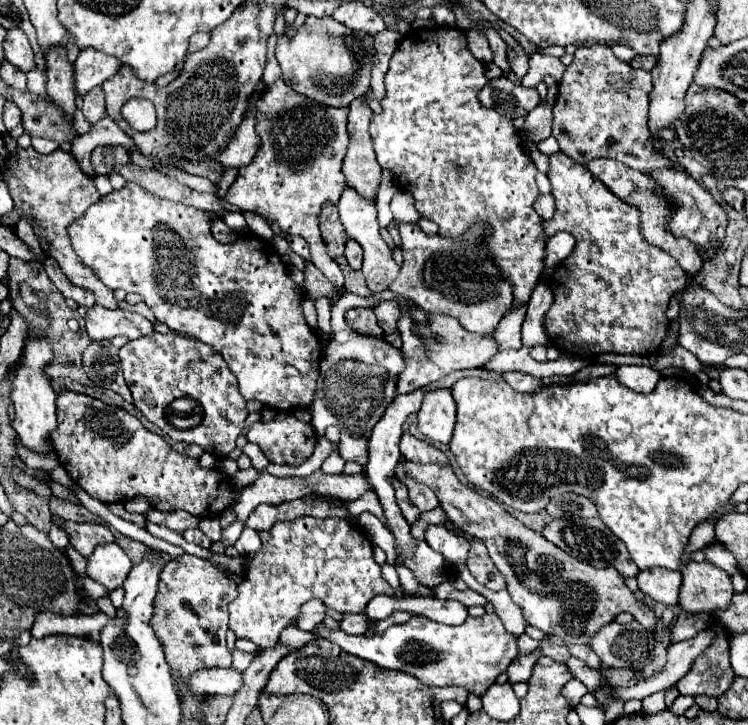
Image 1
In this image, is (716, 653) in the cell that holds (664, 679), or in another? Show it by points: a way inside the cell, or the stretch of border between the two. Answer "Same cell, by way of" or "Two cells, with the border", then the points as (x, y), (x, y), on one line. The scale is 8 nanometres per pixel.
Two cells, with the border (676, 686), (677, 682), (689, 672), (695, 658), (702, 654), (716, 638), (716, 628)

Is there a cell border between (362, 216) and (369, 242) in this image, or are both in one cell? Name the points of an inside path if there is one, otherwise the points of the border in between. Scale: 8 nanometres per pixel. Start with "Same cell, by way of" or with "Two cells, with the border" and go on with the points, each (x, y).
Same cell, by way of (360, 230)

